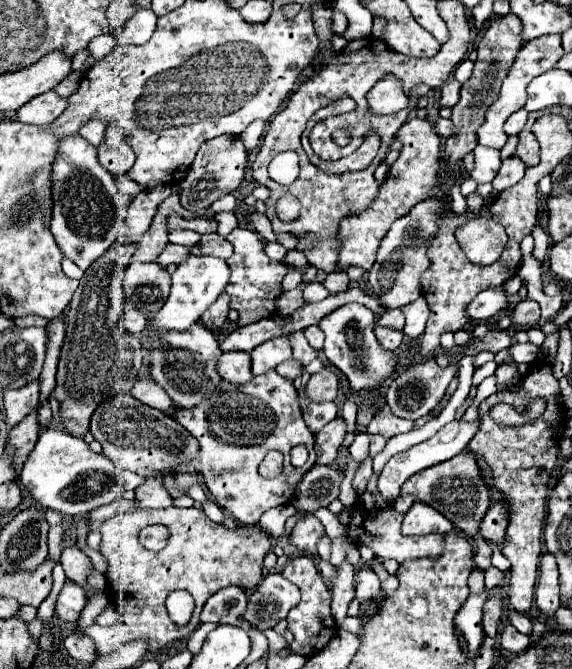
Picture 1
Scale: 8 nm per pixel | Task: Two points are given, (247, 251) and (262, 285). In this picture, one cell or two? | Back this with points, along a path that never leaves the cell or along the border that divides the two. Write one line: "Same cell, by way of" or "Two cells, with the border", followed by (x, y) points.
Same cell, by way of (256, 269)

